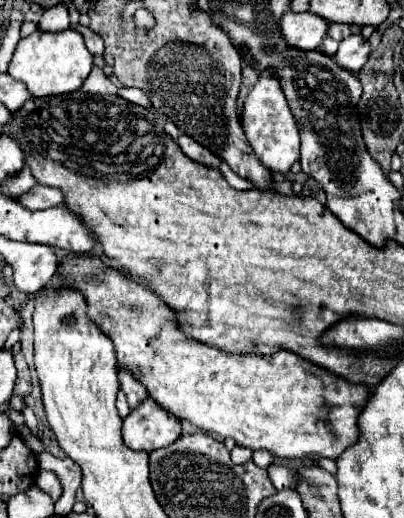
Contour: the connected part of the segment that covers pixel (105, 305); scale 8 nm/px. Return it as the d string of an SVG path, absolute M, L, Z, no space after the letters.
M67 256L65 262L59 264L59 272L65 286L75 286L85 294L89 316L95 320L95 324L101 326L107 336L111 336L119 364L125 364L155 398L155 402L167 412L173 412L177 418L187 420L209 434L233 438L239 446L251 450L269 450L273 456L279 458L335 460L345 448L349 448L349 444L357 442L357 418L369 400L369 388L365 384L351 384L323 370L321 386L321 368L311 362L305 364L305 360L301 360L299 356L291 356L291 352L285 350L279 350L273 356L261 356L233 354L211 348L187 336L179 328L175 310L169 308L169 304L137 284L131 276L123 276L121 272L105 266L99 258Z

